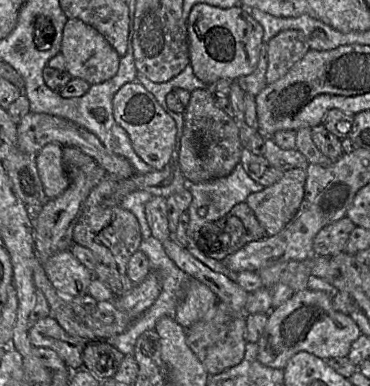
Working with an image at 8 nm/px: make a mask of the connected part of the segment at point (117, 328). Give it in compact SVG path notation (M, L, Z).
M37 258L33 271L33 282L37 291L41 291L44 294L49 304L49 316L54 318L70 336L107 341L111 337L123 333L135 321L126 313L118 310L114 305L114 300L98 301L89 295L66 297L58 294L48 280L42 263Z

